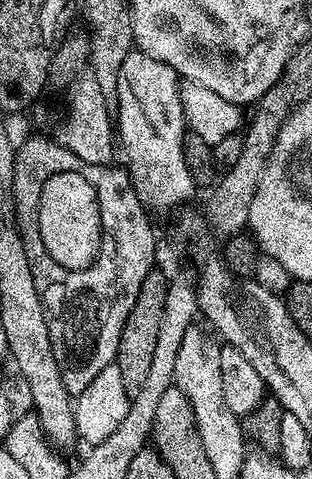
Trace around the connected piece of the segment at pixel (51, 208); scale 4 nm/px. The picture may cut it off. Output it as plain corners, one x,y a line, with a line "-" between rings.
55,173
43,184
39,198
39,231
46,250
62,268
82,271
96,262
101,250
101,209
97,190
81,173

